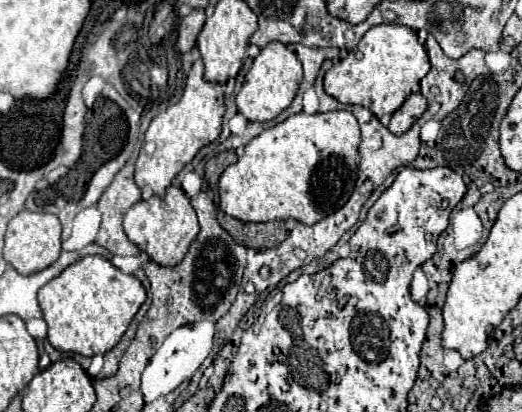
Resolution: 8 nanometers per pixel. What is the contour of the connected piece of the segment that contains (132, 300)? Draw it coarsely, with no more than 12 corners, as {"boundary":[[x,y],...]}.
{"boundary":[[102,256],[38,292],[48,342],[112,350],[144,300],[140,280]]}

